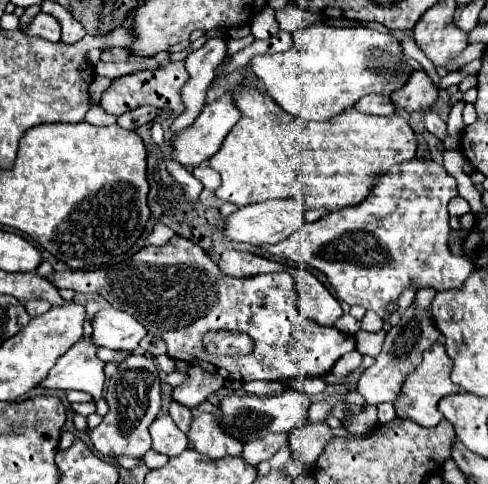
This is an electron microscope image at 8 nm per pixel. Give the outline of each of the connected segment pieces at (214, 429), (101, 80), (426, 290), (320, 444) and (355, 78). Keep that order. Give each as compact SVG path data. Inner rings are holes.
M197 407L191 409L193 421L187 433L189 441L195 445L193 449L207 455L209 459L223 459L227 455L239 457L243 451L243 443L235 437L227 435L221 429L217 413L203 413Z
M95 77L95 81L93 81L91 87L89 87L89 91L91 91L91 99L97 101L97 99L101 97L101 93L103 93L105 89L109 89L111 81L113 81L113 79L109 79L109 77Z
M423 287L423 289L419 289L417 291L417 295L415 295L415 305L421 305L421 307L429 307L429 303L431 303L431 299L435 297L435 289L431 289L431 287Z
M299 423L299 427L289 431L289 447L293 453L303 457L305 467L317 463L317 455L331 441L331 429L327 423Z
M309 25L301 27L291 33L293 43L287 51L275 53L275 55L255 55L251 59L251 69L259 79L259 85L273 97L277 105L281 105L285 111L305 119L305 121L327 121L333 115L339 115L341 111L353 107L361 97L371 93L383 93L391 95L399 87L403 87L411 75L411 67L407 63L399 63L401 49L397 39L389 33L379 33L367 27L355 27L355 29L339 29L339 27L327 27L327 25Z

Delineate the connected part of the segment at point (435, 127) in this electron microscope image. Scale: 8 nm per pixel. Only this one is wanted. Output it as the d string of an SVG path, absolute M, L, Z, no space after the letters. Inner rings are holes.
M427 111L425 113L425 129L429 131L429 133L433 133L437 139L445 139L447 137L447 133L445 133L445 129L447 129L447 125L445 125L445 121L437 115L437 111Z

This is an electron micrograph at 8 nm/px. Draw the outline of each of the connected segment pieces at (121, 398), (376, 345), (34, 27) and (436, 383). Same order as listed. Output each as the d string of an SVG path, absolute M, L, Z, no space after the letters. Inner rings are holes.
M129 355L123 363L119 363L119 371L107 383L105 399L109 403L109 413L103 417L101 425L89 433L93 447L101 455L143 457L151 449L151 435L147 427L161 411L159 383L161 379L155 359L147 359L145 355Z
M359 329L355 333L355 341L357 341L357 351L361 355L371 355L371 357L377 357L381 347L383 347L383 339L385 339L385 331L377 331L377 333L369 333L369 331L363 331Z
M39 13L35 19L33 19L33 23L29 25L29 29L25 29L25 33L27 35L37 35L37 37L43 37L43 39L47 39L47 41L61 41L61 25L53 19L53 17L49 17L49 15L45 15L45 13Z
M435 343L435 347L431 351L423 353L423 361L419 363L419 367L415 367L415 371L411 375L407 375L407 379L403 381L401 393L395 399L397 417L411 419L411 421L415 421L421 427L435 427L443 419L441 411L437 409L439 399L443 399L445 395L461 391L461 387L455 387L455 383L451 383L449 373L451 373L449 355L445 353L443 343Z

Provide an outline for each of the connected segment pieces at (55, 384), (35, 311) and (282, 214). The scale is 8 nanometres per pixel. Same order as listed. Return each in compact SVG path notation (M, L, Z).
M91 339L79 341L57 359L55 367L49 371L47 379L39 383L41 389L77 389L87 391L93 395L93 399L102 398L103 375L105 363L97 359L97 347L91 343Z
M33 299L33 301L25 301L25 309L31 317L37 317L37 315L43 315L45 311L49 311L49 303L47 301L39 301L39 299Z
M271 199L271 201L253 203L253 205L245 205L237 209L237 213L225 219L223 235L229 241L245 241L253 245L279 243L287 239L289 235L293 235L295 231L299 231L303 223L305 223L305 207L301 199Z

